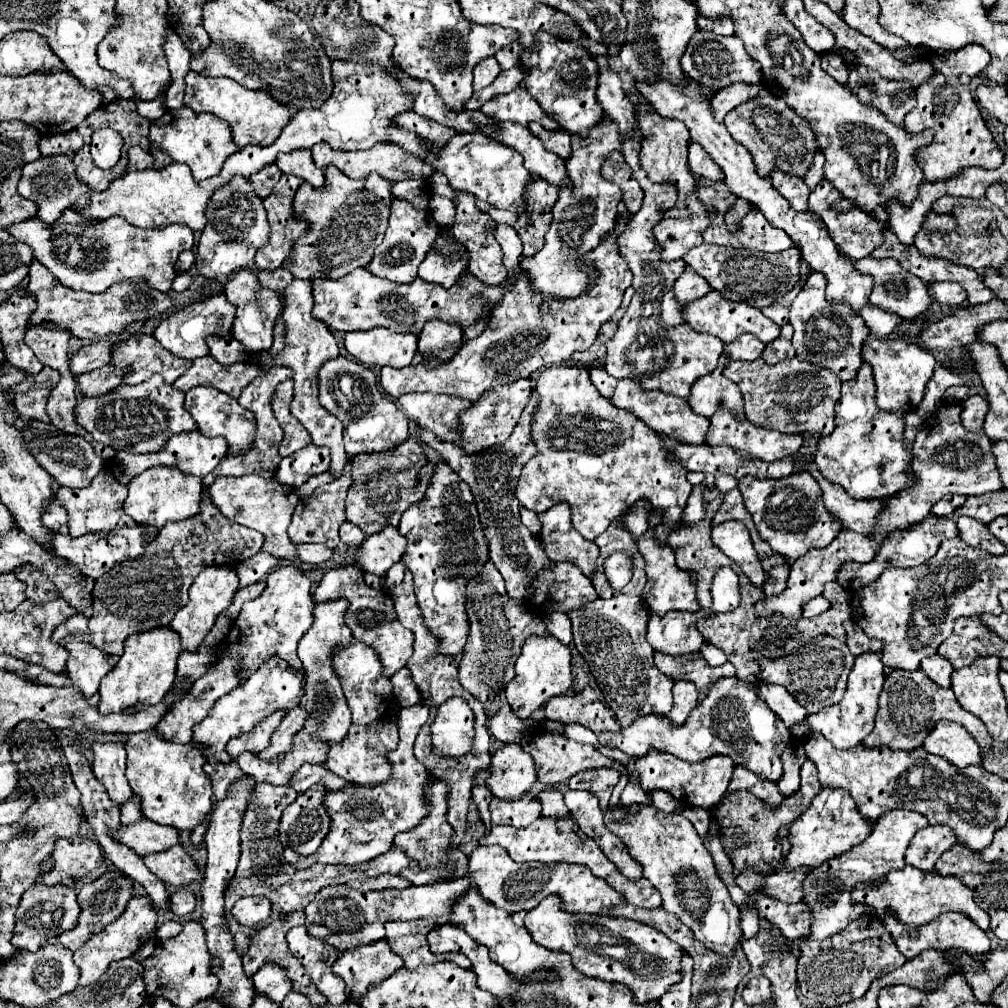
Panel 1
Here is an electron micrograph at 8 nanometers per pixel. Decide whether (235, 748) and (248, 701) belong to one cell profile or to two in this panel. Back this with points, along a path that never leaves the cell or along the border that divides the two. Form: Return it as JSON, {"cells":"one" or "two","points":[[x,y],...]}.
{"cells":"two","points":[[233,760],[233,757],[227,750],[227,744],[230,739],[242,733],[252,731],[264,717],[272,715],[274,711],[287,710]]}

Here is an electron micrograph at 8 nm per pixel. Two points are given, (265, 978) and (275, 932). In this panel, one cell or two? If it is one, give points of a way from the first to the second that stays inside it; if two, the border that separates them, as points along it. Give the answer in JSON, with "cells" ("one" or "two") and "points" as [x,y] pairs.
{"cells":"two","points":[[252,978],[264,963],[277,963],[288,970],[289,976],[293,979],[293,990]]}

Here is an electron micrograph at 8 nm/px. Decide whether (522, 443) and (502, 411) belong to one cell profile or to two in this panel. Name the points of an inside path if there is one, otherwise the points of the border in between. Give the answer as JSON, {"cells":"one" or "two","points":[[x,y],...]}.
{"cells":"two","points":[[460,446],[465,452],[472,454],[492,447],[492,445],[504,443],[518,424],[534,391]]}

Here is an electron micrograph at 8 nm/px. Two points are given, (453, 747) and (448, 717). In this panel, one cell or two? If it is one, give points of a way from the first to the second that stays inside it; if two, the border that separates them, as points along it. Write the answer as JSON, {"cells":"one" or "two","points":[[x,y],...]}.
{"cells":"one","points":[[453,731]]}

